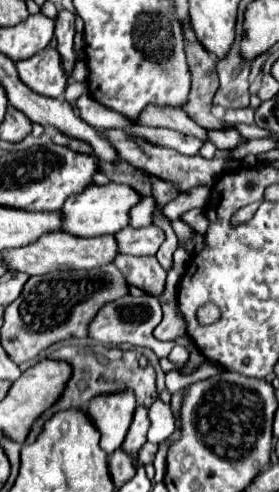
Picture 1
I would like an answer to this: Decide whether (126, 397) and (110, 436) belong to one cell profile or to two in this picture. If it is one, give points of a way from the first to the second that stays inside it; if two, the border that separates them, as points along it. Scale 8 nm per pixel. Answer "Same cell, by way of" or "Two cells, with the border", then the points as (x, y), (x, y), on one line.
Same cell, by way of (124, 418)

